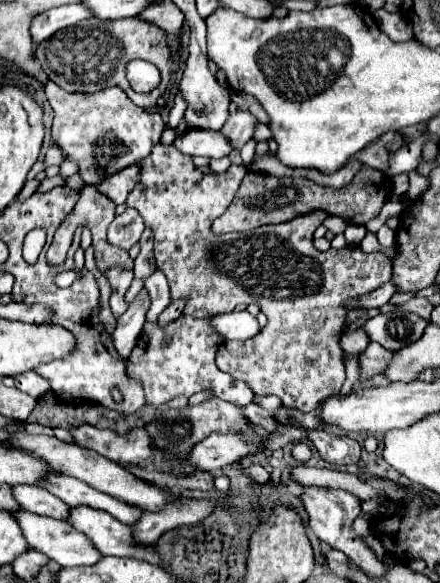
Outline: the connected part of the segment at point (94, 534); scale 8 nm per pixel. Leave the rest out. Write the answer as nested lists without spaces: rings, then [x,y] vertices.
[[[88,505],[72,507],[72,517],[68,523],[74,529],[80,529],[94,545],[100,549],[102,555],[116,555],[116,557],[138,557],[152,565],[158,565],[160,559],[152,547],[142,547],[132,541],[130,525],[116,521],[112,515],[92,509]]]

